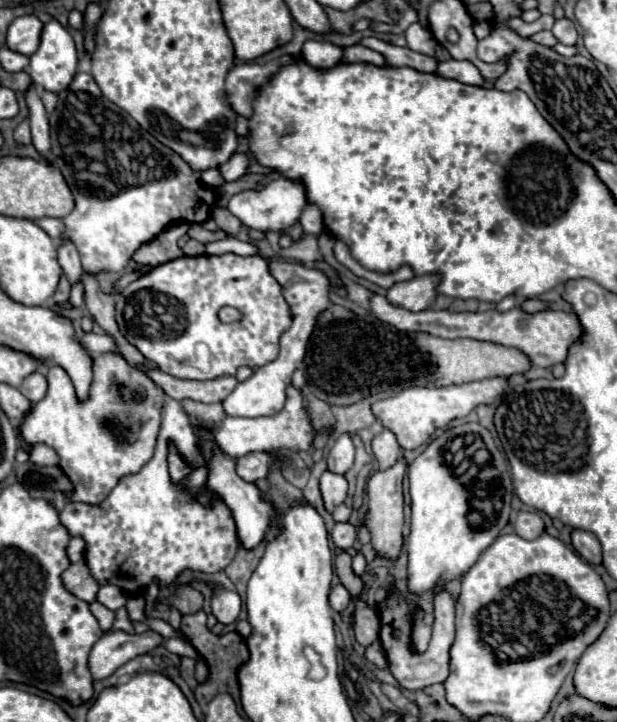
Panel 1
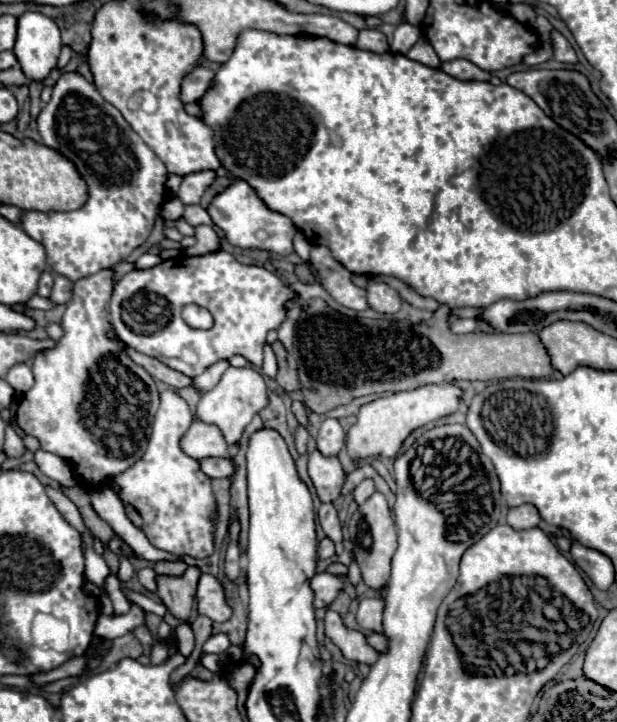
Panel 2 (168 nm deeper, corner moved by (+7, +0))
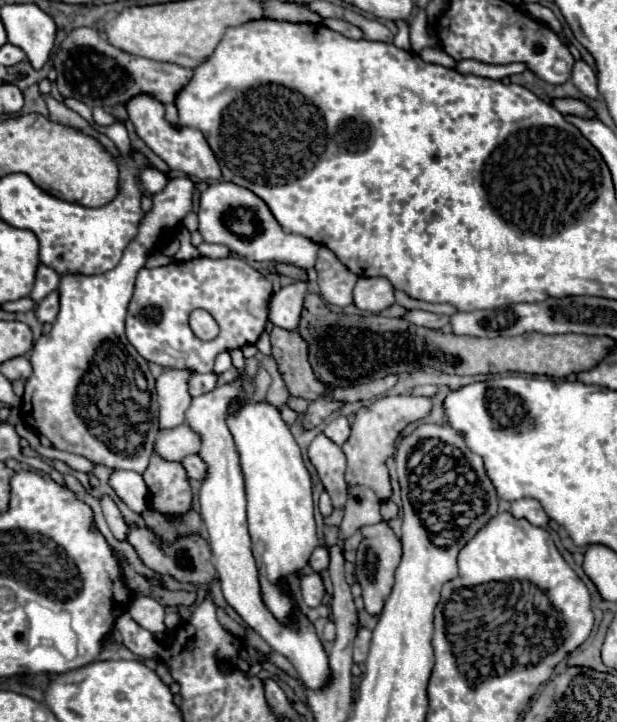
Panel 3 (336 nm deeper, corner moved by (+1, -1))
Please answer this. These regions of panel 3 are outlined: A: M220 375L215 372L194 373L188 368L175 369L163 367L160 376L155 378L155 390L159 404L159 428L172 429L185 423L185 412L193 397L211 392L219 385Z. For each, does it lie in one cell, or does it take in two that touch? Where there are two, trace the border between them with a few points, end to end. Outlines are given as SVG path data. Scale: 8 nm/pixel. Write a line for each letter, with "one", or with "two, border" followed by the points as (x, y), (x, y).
A: two, border (195, 373), (188, 380), (188, 393), (192, 397)

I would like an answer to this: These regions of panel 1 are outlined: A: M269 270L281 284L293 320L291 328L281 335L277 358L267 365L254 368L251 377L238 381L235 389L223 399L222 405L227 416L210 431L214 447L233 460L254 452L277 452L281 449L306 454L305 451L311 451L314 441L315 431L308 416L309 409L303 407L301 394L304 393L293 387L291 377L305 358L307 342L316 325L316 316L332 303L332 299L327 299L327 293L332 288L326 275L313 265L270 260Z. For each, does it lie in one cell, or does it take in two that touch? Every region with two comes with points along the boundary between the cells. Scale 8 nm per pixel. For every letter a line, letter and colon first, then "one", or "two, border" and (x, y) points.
A: two, border (291, 384), (289, 383), (285, 387), (284, 404), (277, 412), (253, 417), (227, 416)

